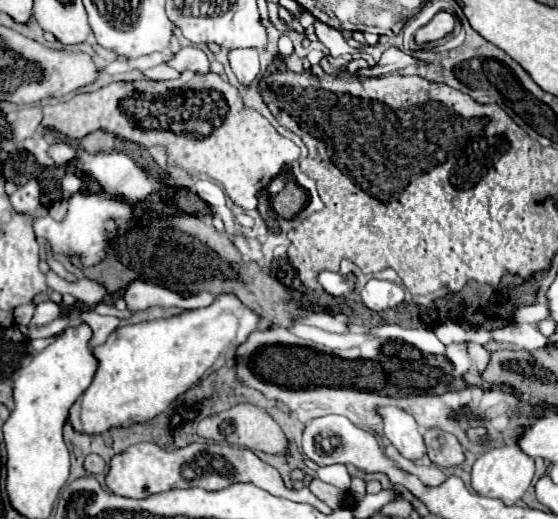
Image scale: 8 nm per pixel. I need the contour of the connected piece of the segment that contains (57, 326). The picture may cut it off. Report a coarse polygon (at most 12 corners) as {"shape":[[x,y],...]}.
{"shape":[[69,314],[41,328],[28,326],[29,338],[54,336],[67,326]]}

